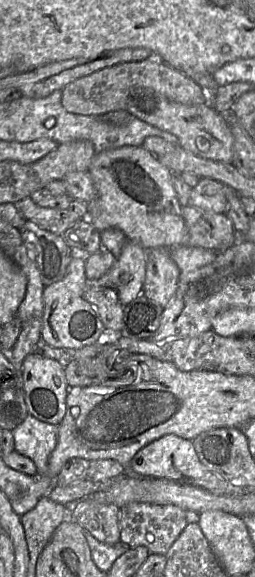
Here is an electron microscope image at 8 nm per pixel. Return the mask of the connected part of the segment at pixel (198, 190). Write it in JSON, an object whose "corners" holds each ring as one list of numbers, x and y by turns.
{"corners":[[203,177,192,188,189,204,205,211,226,214,228,209,227,185,213,178]]}

